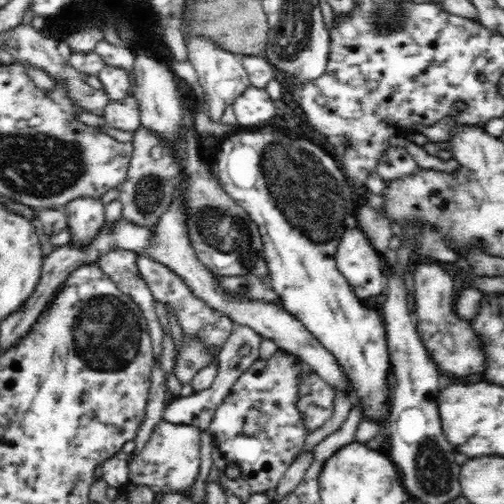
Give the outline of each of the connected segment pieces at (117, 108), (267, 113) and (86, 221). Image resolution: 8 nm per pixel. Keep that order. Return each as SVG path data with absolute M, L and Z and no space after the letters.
M132 95L122 102L109 102L102 117L108 125L120 131L134 133L141 127L139 104Z
M248 87L233 102L238 125L260 126L275 115L274 101L265 88Z
M76 198L63 208L72 243L87 245L105 223L105 206L98 198Z

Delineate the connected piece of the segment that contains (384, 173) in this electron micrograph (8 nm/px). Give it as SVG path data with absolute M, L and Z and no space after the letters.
M393 147L386 150L380 158L379 166L376 172L386 182L394 181L417 174L421 168L414 161L414 158L405 150L405 148Z

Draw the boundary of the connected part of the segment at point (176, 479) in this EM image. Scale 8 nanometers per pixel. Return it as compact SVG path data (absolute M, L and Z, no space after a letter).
M158 420L146 446L128 464L129 484L149 486L154 495L167 493L168 490L190 493L200 466L200 433L201 430L196 426Z

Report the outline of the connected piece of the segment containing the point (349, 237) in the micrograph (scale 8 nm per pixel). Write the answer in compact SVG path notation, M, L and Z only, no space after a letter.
M358 226L346 229L335 254L339 272L360 299L382 294L384 263L382 255Z

